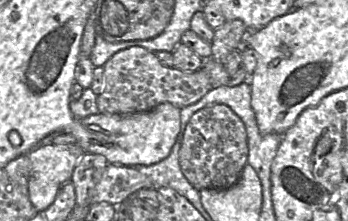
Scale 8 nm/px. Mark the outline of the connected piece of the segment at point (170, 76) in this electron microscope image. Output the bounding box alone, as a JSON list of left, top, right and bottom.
[97,46,212,114]

